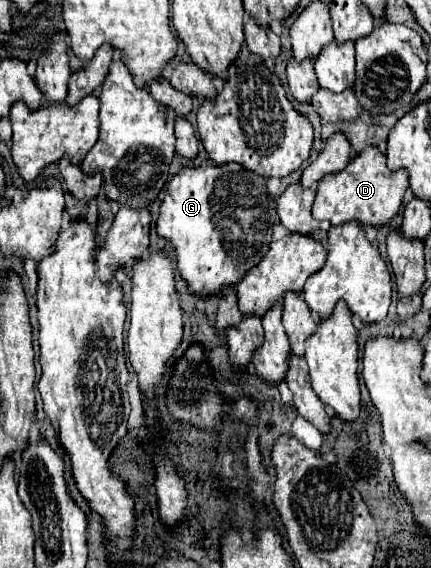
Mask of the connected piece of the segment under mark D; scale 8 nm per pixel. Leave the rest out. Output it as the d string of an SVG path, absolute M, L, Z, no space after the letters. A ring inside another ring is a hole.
M367 147L363 153L355 155L355 159L341 173L321 179L313 203L313 217L331 225L357 221L363 227L385 227L401 209L401 199L409 187L407 181L407 171L391 171L385 165L385 155L381 155L377 147Z

